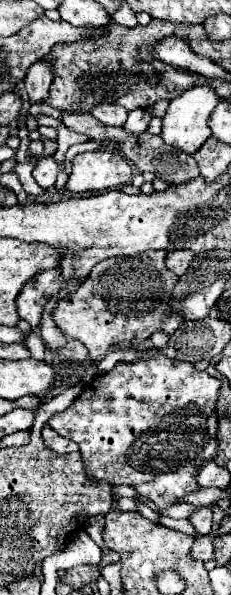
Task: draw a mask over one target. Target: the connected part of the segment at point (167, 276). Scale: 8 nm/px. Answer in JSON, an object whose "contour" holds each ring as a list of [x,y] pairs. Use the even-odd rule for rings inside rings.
{"contour":[[[143,252],[143,256],[133,258],[107,258],[91,270],[77,290],[57,302],[51,314],[55,326],[88,350],[91,365],[82,378],[83,384],[89,384],[98,375],[95,362],[99,362],[113,344],[145,340],[157,330],[173,334],[183,324],[183,318],[171,308],[171,290],[177,276],[167,270],[165,254],[167,252]]]}

